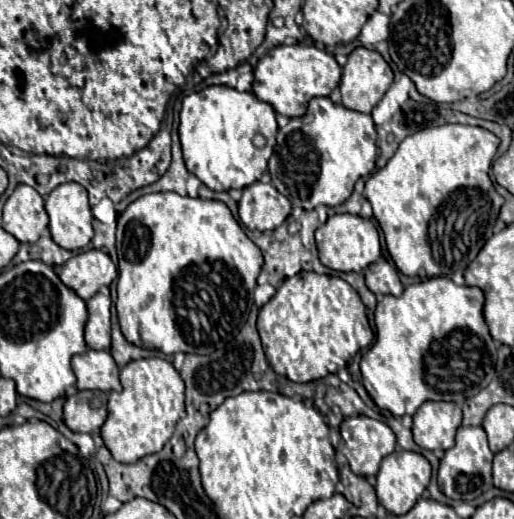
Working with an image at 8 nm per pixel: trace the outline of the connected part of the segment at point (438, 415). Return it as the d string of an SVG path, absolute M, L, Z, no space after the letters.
M425 401L413 415L413 437L423 449L449 449L461 425L461 407L447 401Z

